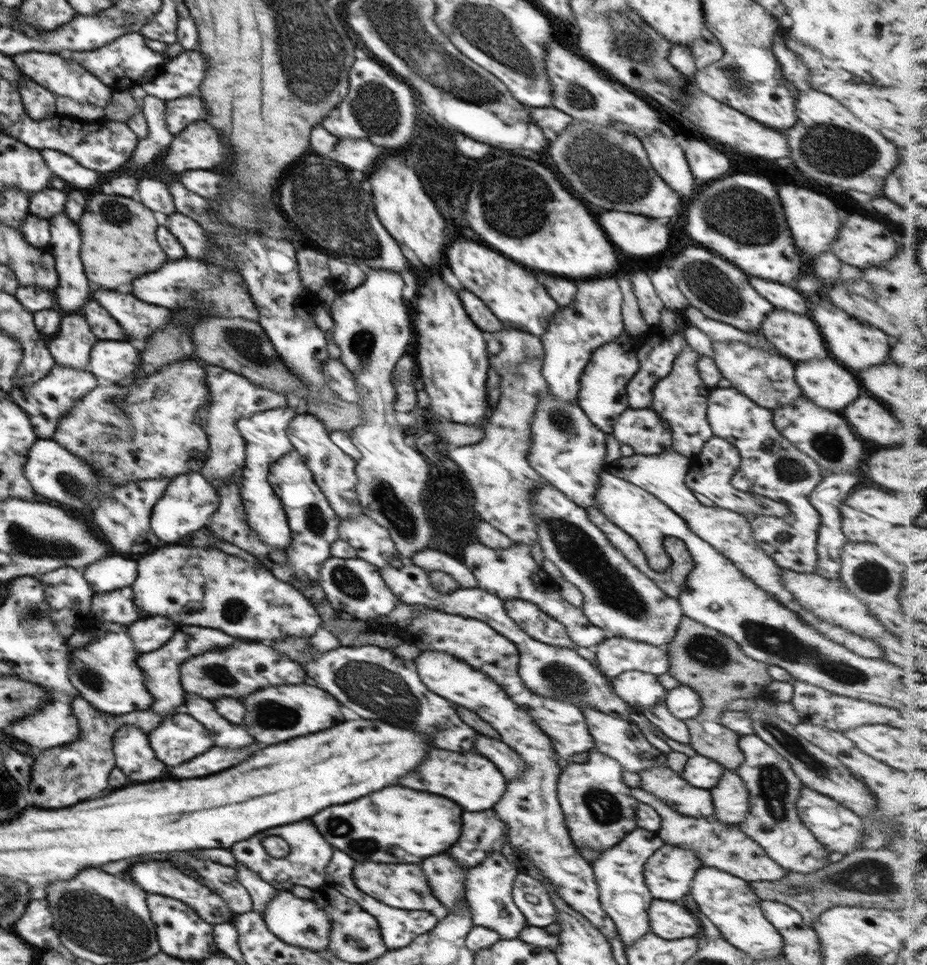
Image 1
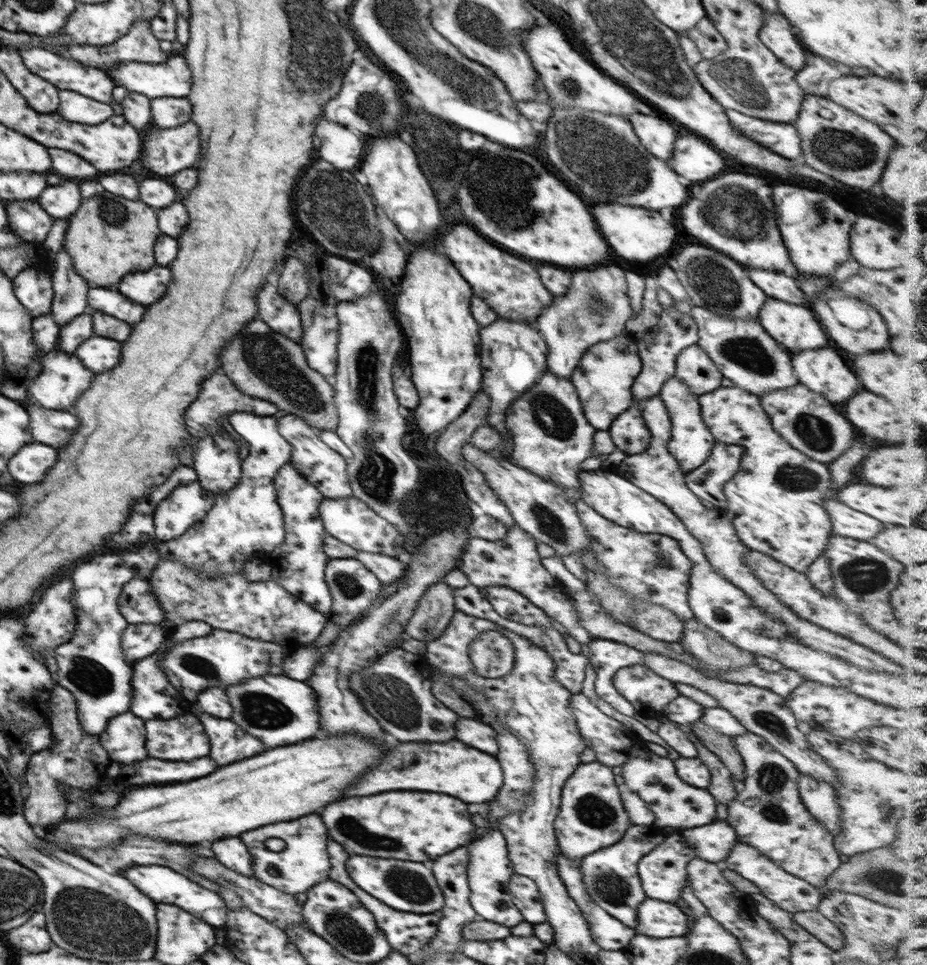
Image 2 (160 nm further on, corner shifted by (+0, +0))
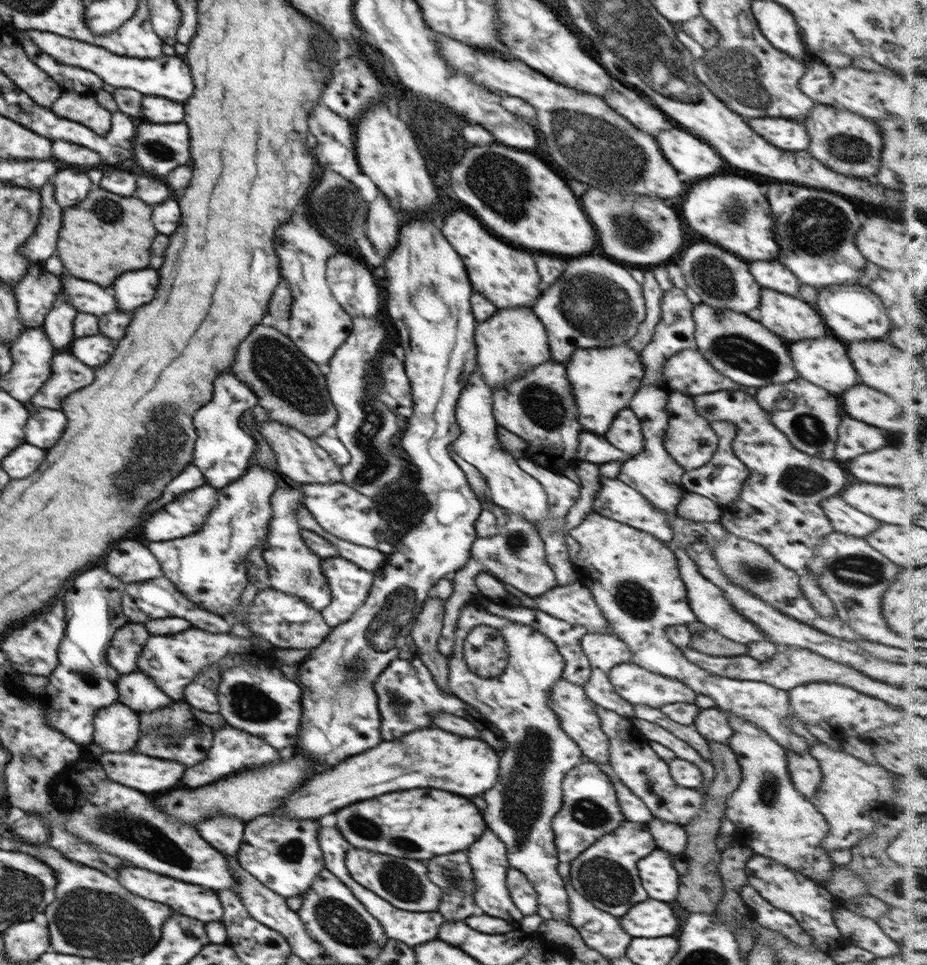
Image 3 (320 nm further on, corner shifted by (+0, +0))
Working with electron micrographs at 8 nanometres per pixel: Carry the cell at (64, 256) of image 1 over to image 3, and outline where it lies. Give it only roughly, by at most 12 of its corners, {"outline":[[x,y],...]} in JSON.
{"outline":[[63,290],[42,326],[56,351],[75,340],[73,320],[79,312]]}

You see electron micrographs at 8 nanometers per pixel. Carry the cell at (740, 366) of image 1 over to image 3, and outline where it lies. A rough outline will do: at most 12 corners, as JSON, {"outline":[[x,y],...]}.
{"outline":[[701,302],[697,350],[748,388],[798,376],[756,316]]}

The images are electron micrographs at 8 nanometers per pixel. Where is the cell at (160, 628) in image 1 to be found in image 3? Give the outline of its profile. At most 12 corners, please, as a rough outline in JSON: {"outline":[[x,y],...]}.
{"outline":[[142,623],[121,626],[107,648],[121,676],[136,672],[150,635]]}

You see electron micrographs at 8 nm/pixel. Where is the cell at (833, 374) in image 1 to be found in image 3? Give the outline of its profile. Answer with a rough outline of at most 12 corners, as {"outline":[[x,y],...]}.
{"outline":[[790,344],[798,374],[832,394],[858,384],[844,344]]}

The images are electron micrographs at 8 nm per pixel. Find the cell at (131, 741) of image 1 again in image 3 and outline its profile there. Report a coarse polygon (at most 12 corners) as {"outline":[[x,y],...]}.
{"outline":[[116,702],[92,719],[106,752],[134,750],[136,711]]}

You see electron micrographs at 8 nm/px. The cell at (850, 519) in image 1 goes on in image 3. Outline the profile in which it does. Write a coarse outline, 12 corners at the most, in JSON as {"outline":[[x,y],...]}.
{"outline":[[838,496],[819,505],[836,532],[864,538],[878,520]]}

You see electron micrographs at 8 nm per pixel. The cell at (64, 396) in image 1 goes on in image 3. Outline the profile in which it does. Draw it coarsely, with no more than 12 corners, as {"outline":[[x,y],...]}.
{"outline":[[56,351],[51,375],[32,397],[61,410],[95,380],[95,368]]}

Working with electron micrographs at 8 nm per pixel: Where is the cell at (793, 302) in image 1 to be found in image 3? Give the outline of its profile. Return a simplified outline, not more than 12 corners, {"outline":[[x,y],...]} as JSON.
{"outline":[[776,260],[749,264],[761,288],[798,294],[800,282]]}

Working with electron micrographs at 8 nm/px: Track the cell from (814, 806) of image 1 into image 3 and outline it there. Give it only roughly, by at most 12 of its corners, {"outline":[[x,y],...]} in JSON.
{"outline":[[786,750],[792,784],[810,800],[822,780],[809,752]]}

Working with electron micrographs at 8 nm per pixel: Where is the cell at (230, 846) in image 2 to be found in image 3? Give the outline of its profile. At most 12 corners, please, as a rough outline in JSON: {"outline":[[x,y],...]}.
{"outline":[[216,814],[198,834],[216,850],[236,856],[244,822]]}

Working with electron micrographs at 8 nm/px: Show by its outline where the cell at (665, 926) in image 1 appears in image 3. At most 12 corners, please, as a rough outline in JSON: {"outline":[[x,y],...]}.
{"outline":[[650,897],[619,921],[634,938],[672,936],[672,908]]}

